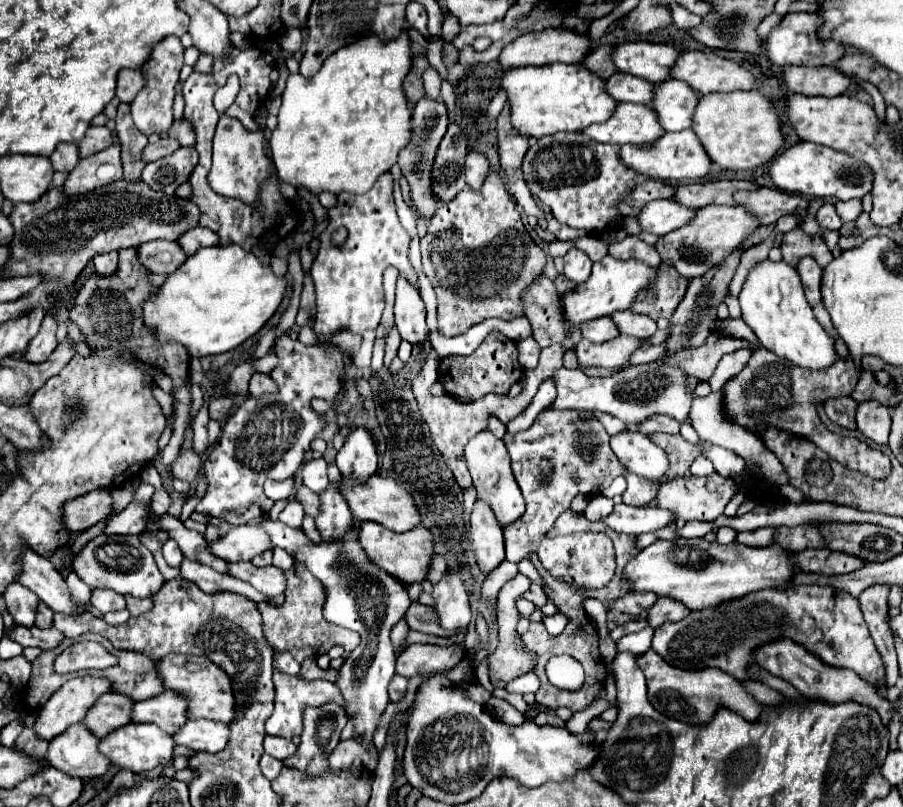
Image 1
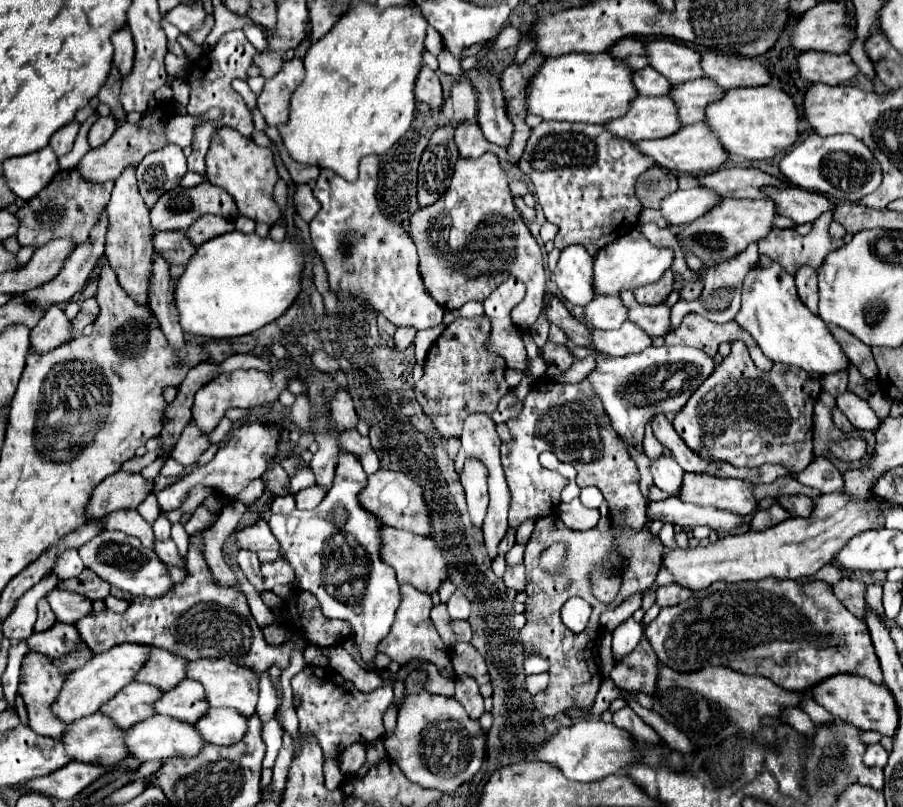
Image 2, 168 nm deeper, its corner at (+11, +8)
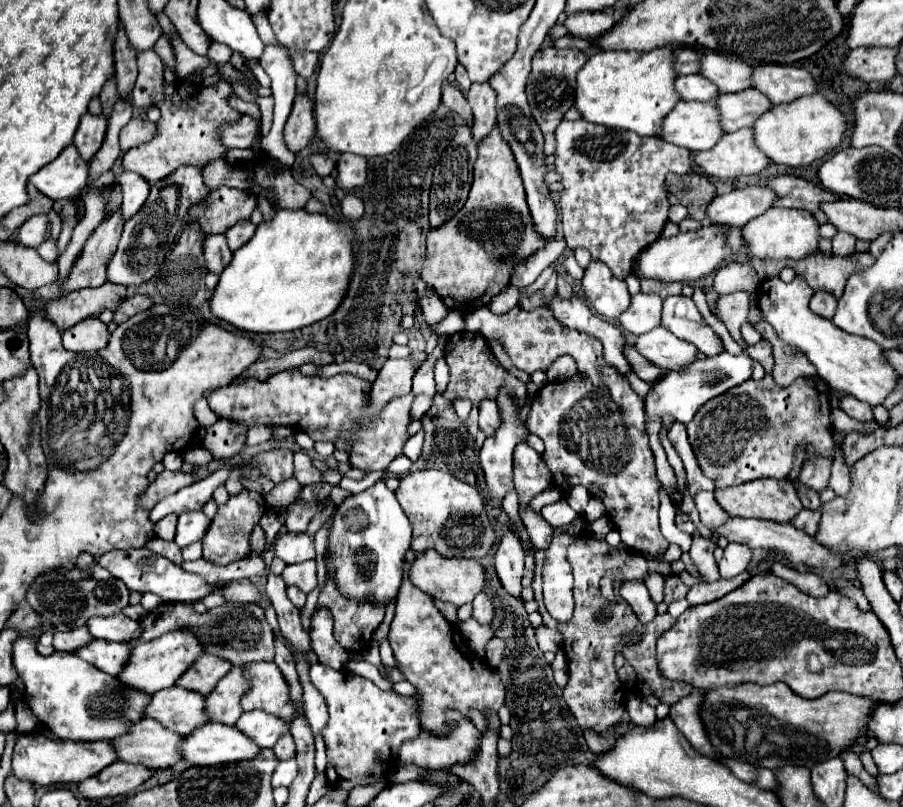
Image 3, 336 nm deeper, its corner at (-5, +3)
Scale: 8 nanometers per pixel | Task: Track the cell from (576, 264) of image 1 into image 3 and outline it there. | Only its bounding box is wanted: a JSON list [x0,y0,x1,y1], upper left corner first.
[582,262,632,320]

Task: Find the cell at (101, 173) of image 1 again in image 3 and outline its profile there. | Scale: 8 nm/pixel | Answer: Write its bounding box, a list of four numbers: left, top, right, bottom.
[122,80,242,184]

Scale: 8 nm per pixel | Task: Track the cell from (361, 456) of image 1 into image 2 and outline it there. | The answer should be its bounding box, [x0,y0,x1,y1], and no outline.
[268,451,400,665]

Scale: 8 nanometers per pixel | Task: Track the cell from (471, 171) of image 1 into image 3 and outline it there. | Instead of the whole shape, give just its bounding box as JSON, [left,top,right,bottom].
[466,84,496,142]

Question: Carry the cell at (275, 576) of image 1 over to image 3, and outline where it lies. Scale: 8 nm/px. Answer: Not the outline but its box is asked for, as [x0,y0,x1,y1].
[282,560,318,592]

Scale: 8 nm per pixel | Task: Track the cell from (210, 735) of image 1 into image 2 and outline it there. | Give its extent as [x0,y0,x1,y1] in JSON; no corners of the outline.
[194,709,246,745]

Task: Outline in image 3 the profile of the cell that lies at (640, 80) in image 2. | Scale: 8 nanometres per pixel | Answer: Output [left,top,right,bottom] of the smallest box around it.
[676,74,720,100]

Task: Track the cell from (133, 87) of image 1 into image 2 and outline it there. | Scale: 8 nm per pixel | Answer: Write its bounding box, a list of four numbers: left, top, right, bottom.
[112,29,134,79]

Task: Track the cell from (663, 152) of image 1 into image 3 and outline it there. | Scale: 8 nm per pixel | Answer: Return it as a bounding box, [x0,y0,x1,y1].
[692,128,770,178]

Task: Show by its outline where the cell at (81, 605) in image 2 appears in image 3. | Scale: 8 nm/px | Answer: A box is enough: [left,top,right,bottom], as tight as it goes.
[88,612,144,642]

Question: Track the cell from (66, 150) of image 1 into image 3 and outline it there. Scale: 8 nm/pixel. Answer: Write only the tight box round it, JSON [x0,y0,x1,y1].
[74,114,108,160]

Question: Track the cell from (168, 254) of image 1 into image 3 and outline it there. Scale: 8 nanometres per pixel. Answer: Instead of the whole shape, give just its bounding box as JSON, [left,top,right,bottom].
[204,234,232,274]

